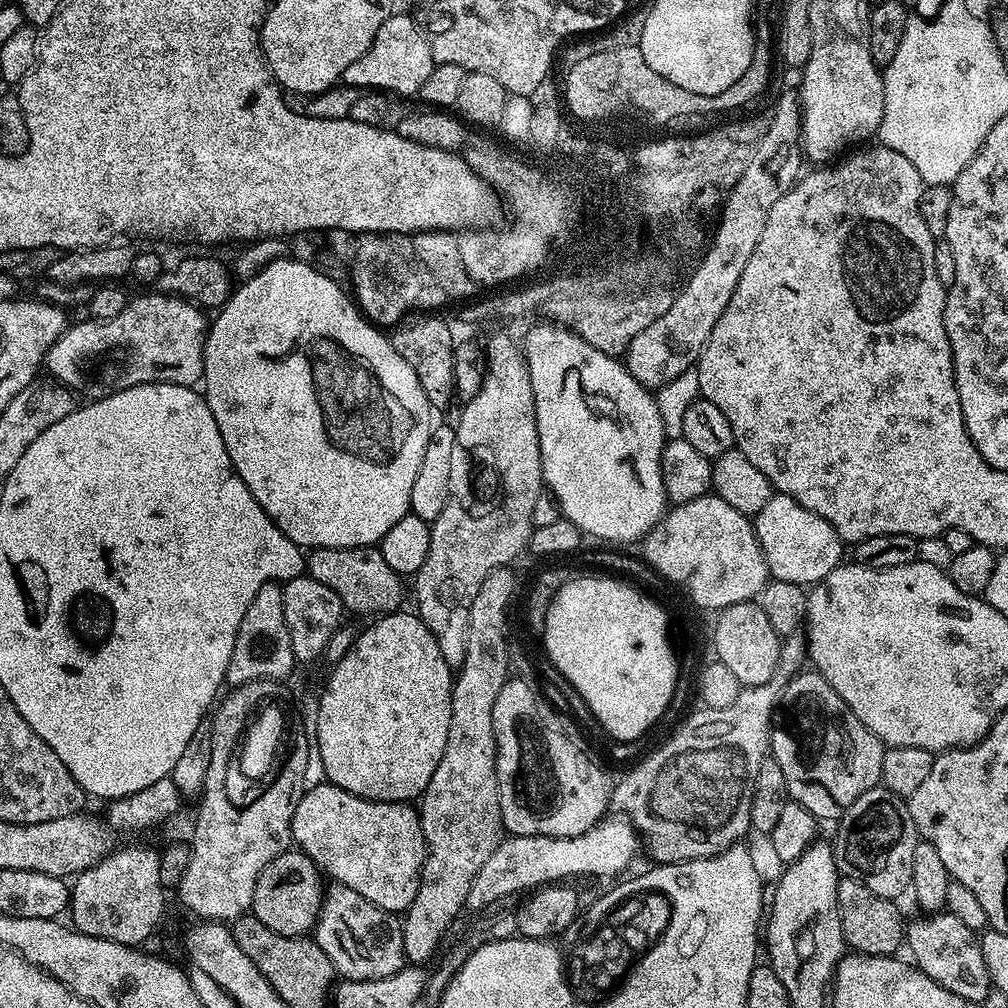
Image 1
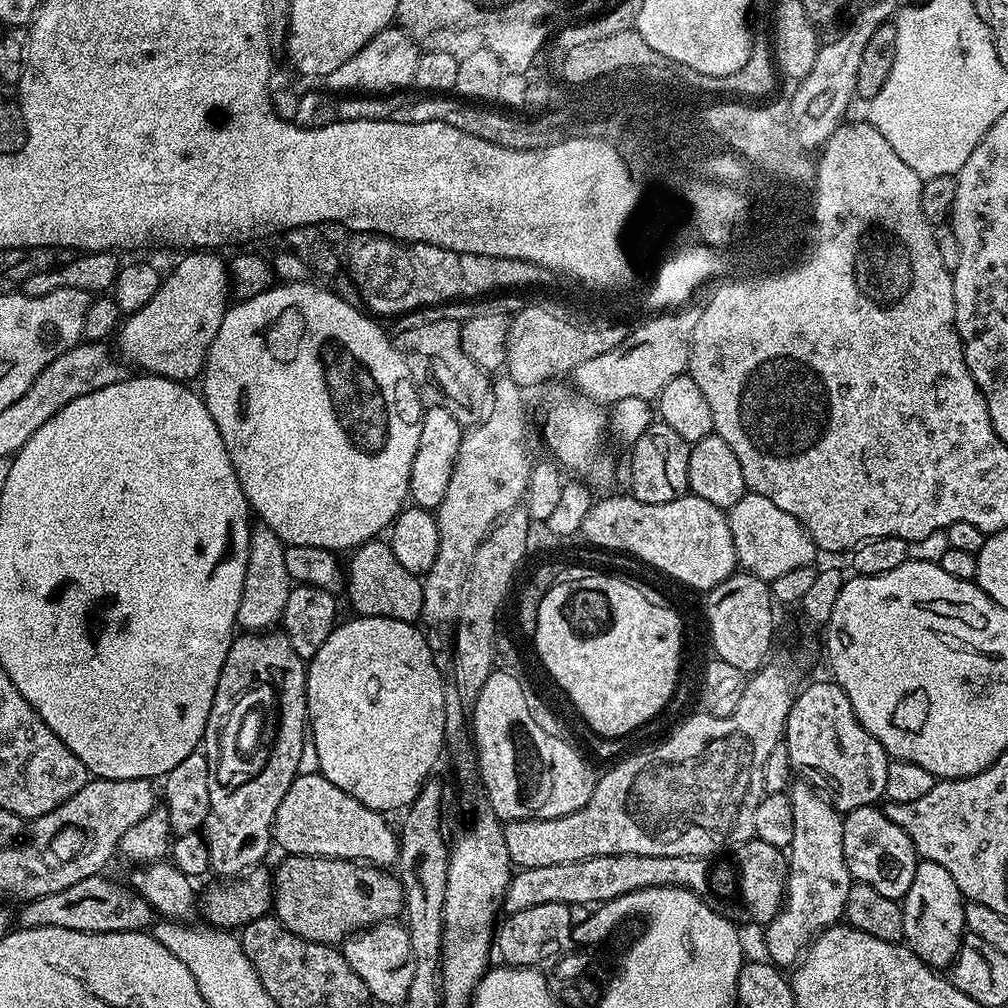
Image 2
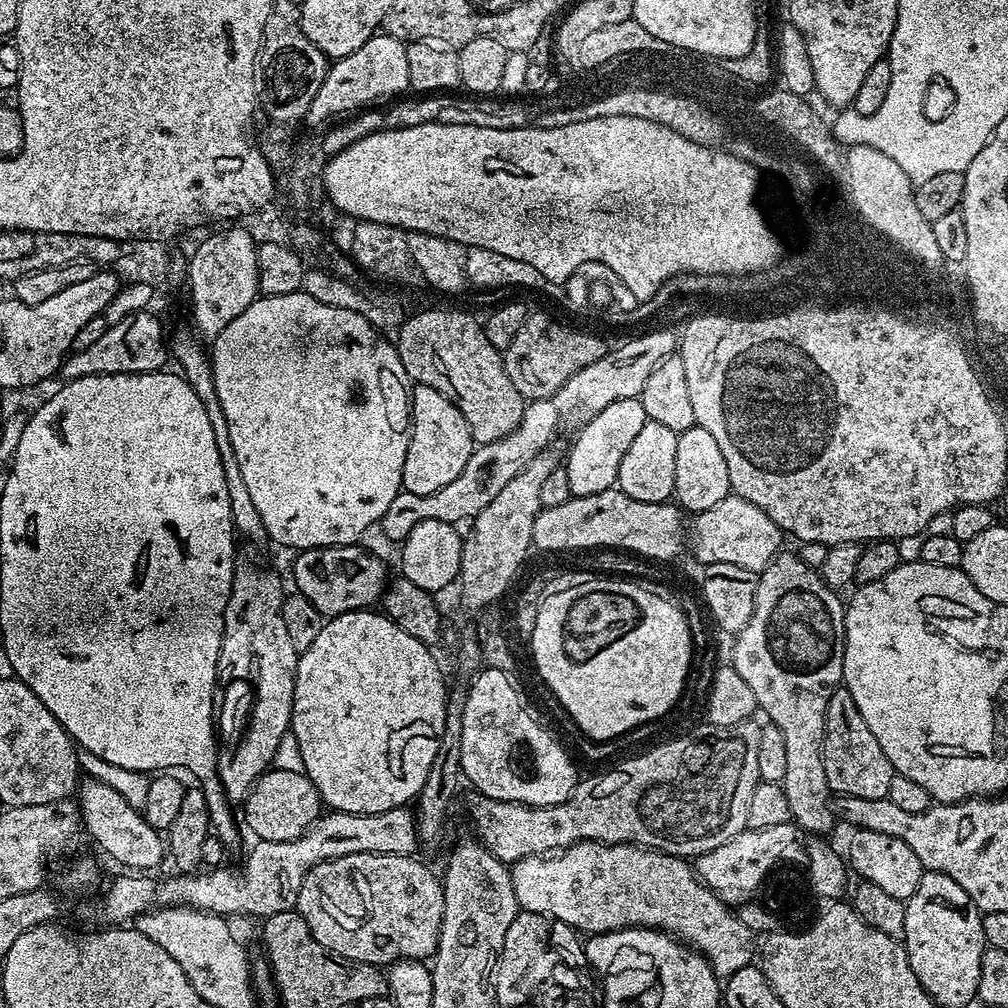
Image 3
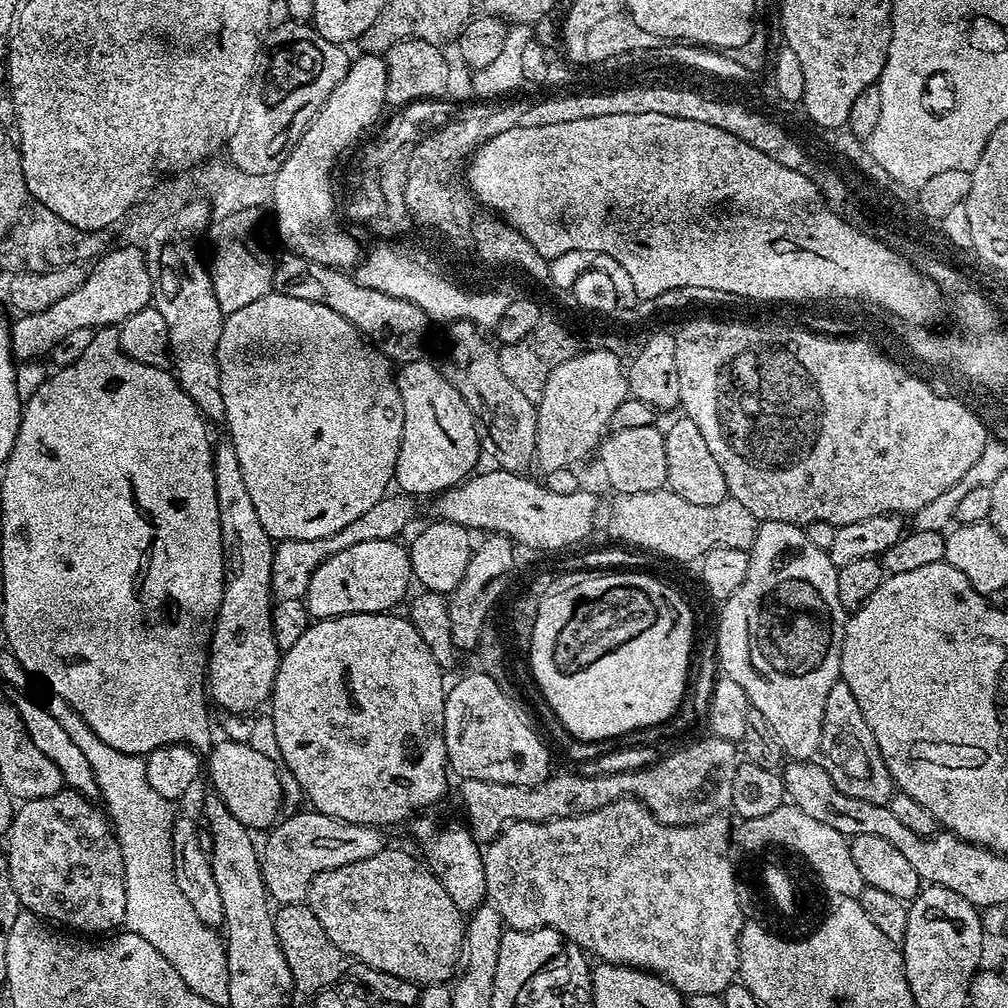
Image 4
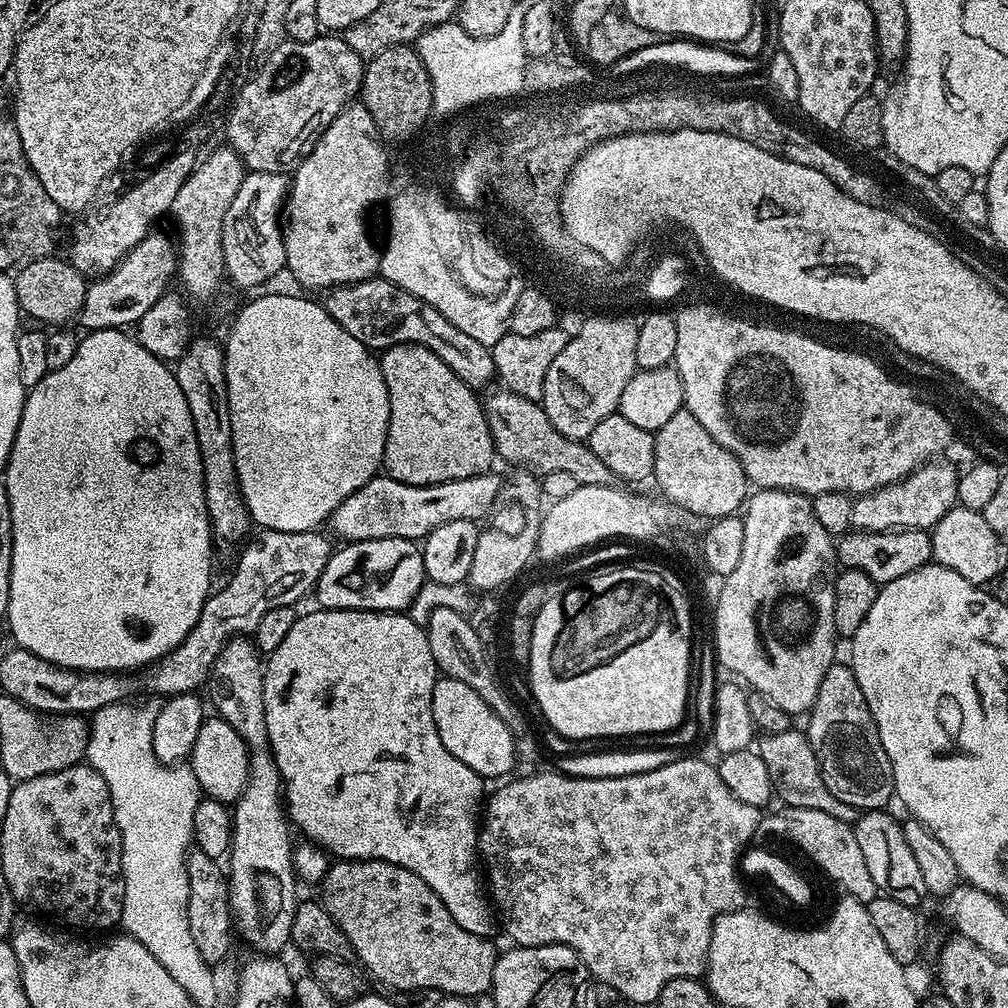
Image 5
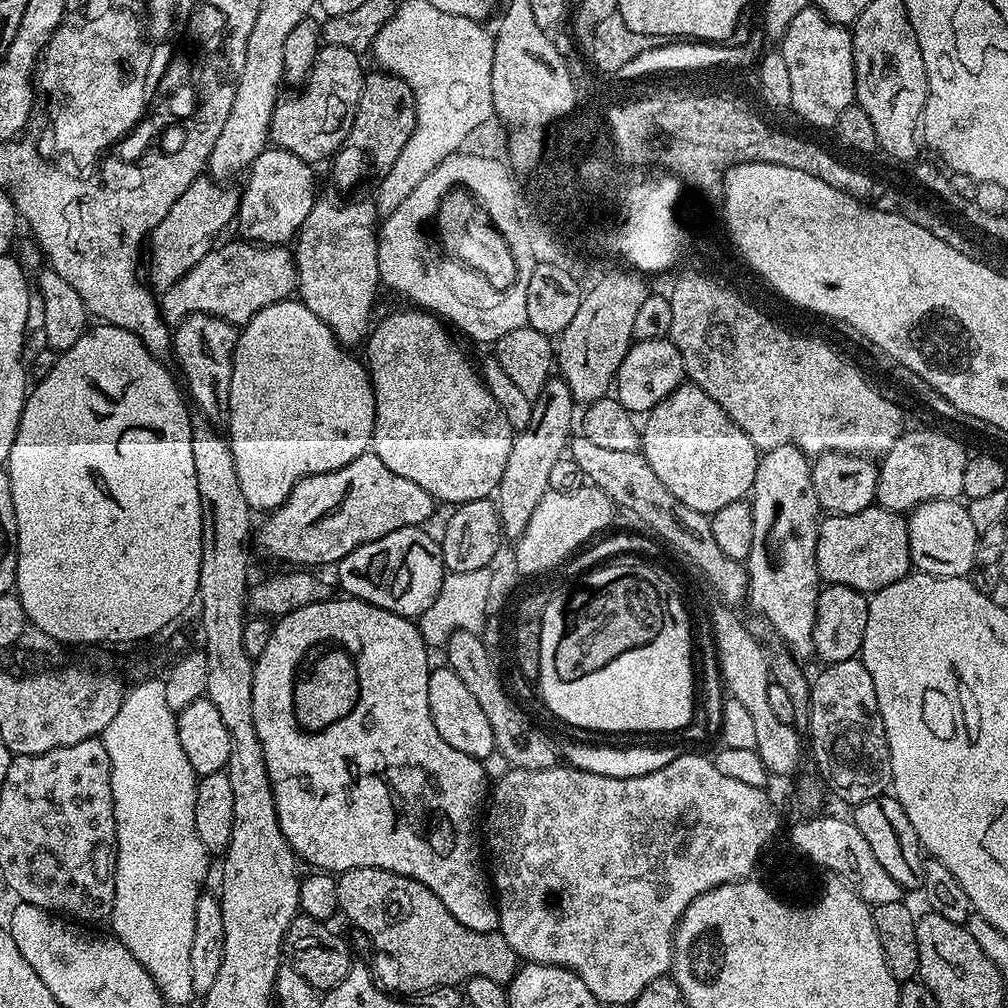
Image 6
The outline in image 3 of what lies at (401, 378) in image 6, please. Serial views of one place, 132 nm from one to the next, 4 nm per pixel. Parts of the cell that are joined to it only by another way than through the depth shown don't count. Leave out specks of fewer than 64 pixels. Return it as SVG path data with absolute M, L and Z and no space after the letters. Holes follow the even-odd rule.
M416 384L411 389L412 437L406 454L406 466L402 468L403 491L410 494L434 494L449 482L454 482L466 462L470 462L474 451L472 431L466 418L460 413L455 400L446 398L436 388Z

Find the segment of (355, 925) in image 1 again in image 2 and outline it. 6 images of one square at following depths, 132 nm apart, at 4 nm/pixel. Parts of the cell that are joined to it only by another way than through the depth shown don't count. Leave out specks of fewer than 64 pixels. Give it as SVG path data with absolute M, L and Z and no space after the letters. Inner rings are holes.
M403 923L374 924L362 932L354 932L343 941L342 951L346 962L350 962L350 970L354 970L354 974L358 974L362 982L366 982L368 995L375 1003L377 1000L380 1004L403 1005L415 976L410 934Z

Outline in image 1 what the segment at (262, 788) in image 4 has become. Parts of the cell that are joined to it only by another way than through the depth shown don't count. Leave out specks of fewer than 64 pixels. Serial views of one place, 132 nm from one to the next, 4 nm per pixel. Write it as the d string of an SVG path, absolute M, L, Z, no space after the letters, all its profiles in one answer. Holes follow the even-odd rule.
M325 782L307 789L298 802L292 838L325 877L362 894L382 910L403 914L418 894L426 845L419 811L411 803L368 800Z

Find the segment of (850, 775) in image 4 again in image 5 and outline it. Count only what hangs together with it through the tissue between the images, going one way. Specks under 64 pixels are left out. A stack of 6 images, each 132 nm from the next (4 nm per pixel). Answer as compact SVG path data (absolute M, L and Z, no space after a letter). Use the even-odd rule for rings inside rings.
M837 662L826 670L826 678L822 678L822 686L818 686L818 698L811 712L807 713L807 720L806 735L818 758L822 782L830 789L830 794L834 794L834 798L842 798L846 806L854 806L857 810L880 810L893 803L896 787L890 758L886 758L886 750L882 750L870 706L866 706L866 697L862 695L862 686L858 686L858 678L854 678L847 663Z

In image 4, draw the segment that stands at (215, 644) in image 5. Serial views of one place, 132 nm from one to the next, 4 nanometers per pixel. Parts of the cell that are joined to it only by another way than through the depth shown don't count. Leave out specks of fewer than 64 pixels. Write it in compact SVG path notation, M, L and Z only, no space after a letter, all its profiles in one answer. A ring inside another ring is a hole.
M385 494L366 514L354 518L354 522L342 526L338 534L326 538L306 538L305 540L282 540L272 550L272 595L276 600L286 598L304 598L308 595L310 578L314 578L314 570L326 562L326 558L334 558L334 554L342 554L342 550L350 550L350 546L358 546L358 542L378 542L379 540L396 540L399 532L416 516L417 501L407 494Z

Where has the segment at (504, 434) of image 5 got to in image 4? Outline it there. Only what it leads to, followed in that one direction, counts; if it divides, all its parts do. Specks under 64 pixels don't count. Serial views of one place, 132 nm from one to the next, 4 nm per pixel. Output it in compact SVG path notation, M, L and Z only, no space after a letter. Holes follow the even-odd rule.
M454 320L447 325L448 340L452 343L452 349L448 352L448 368L446 375L451 384L462 394L466 406L470 406L472 417L476 420L476 436L480 440L483 455L493 460L497 469L505 472L527 473L534 464L536 455L536 413L534 401L526 398L510 378L506 378L500 365L500 353L497 345L491 339L487 340L485 333L476 324L469 320Z

